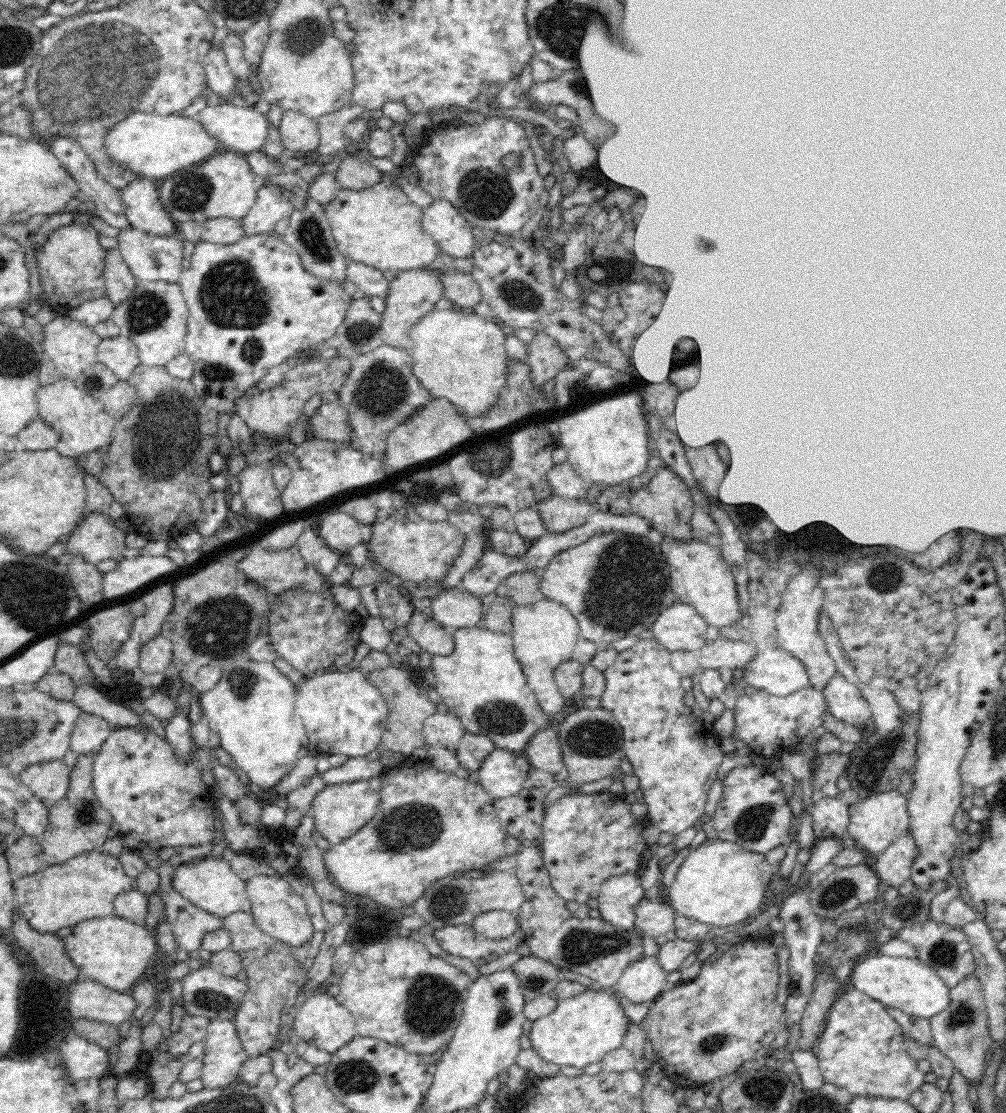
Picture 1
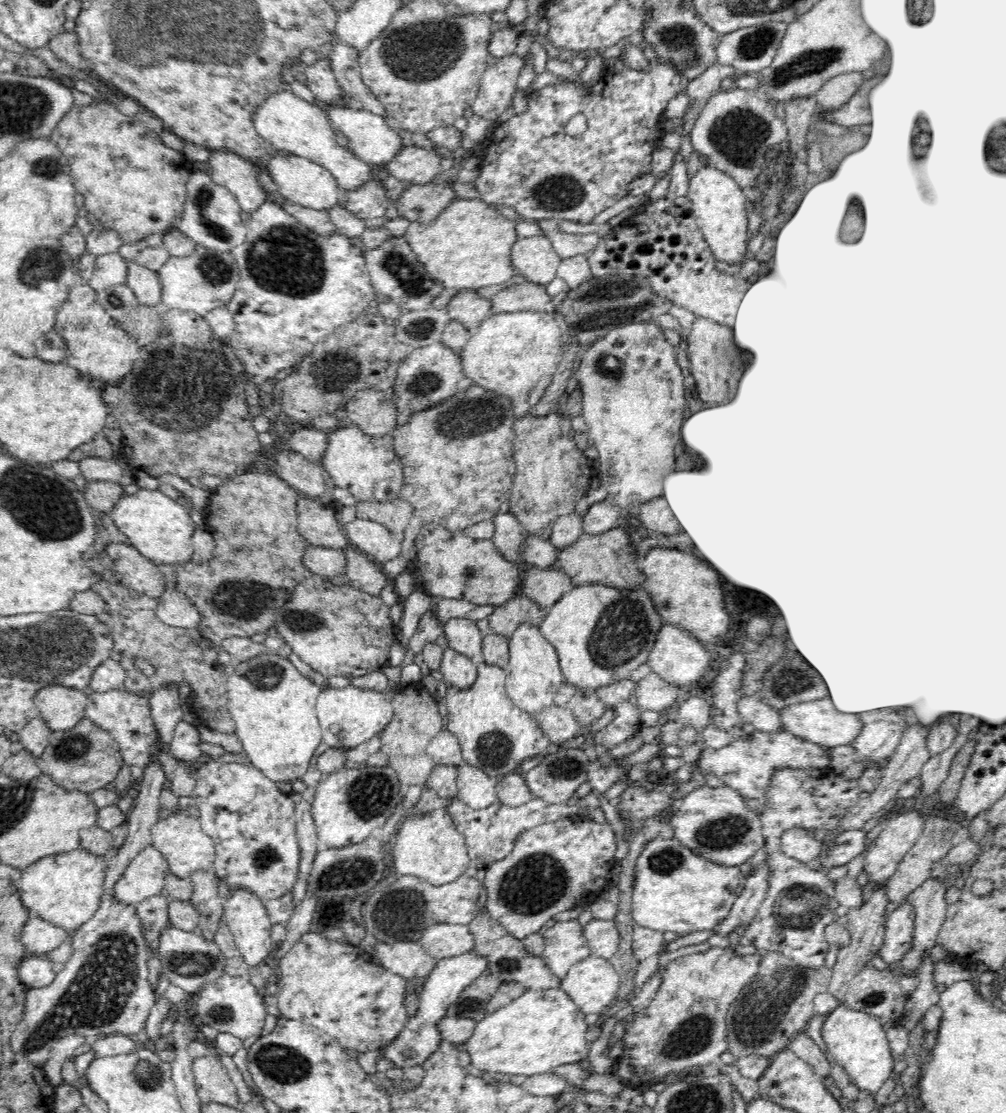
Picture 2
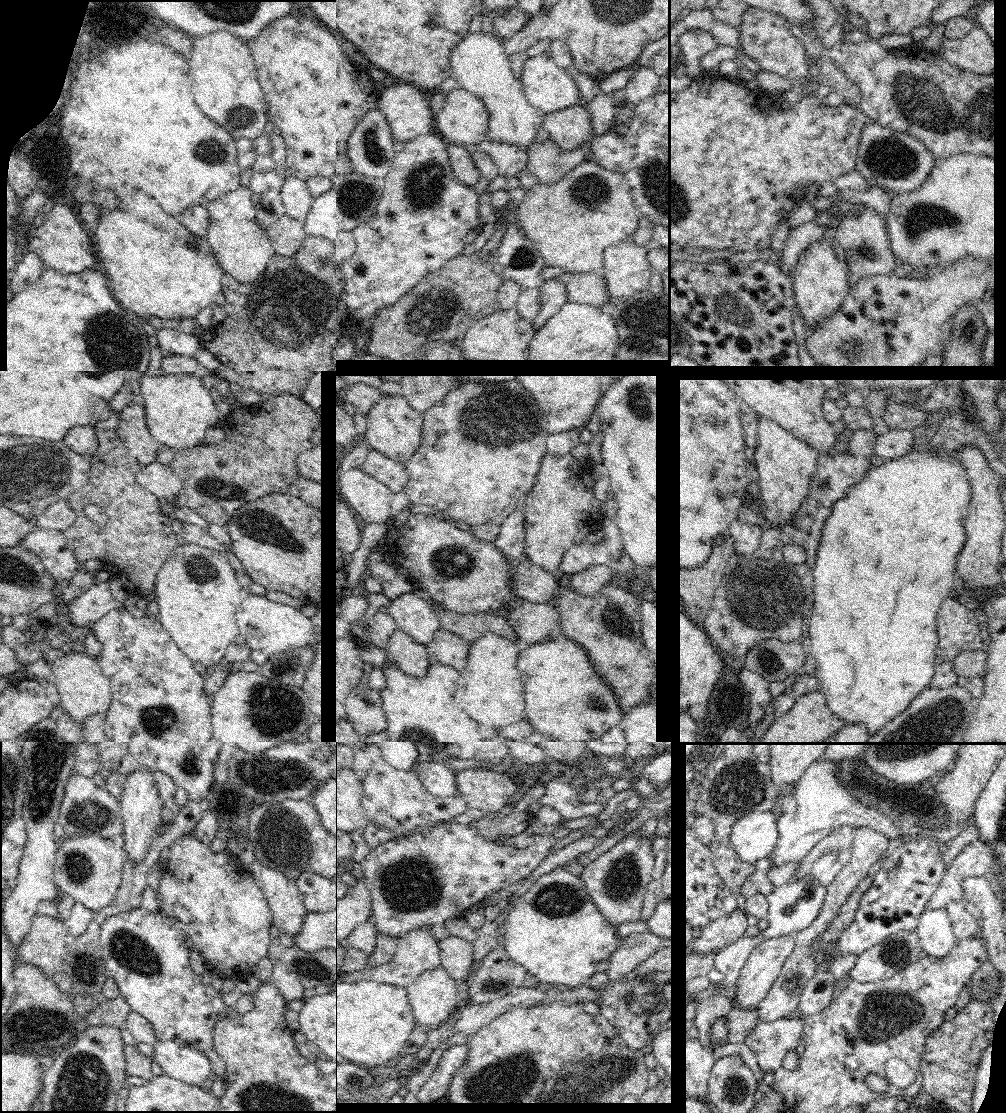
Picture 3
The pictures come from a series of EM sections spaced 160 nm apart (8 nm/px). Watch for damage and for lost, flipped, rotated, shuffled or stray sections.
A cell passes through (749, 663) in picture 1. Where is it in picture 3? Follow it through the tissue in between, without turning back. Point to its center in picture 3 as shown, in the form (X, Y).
(754, 837)

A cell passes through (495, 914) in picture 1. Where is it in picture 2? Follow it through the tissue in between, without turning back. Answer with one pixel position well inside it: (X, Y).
(444, 941)

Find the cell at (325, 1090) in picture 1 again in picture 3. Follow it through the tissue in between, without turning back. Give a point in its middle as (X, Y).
(44, 946)

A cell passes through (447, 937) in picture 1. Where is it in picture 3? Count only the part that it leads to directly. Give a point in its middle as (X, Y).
(288, 909)

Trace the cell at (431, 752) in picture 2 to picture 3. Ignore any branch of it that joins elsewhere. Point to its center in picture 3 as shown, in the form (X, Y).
(364, 710)

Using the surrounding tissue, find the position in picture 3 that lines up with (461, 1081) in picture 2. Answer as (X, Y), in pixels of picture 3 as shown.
(270, 1032)

